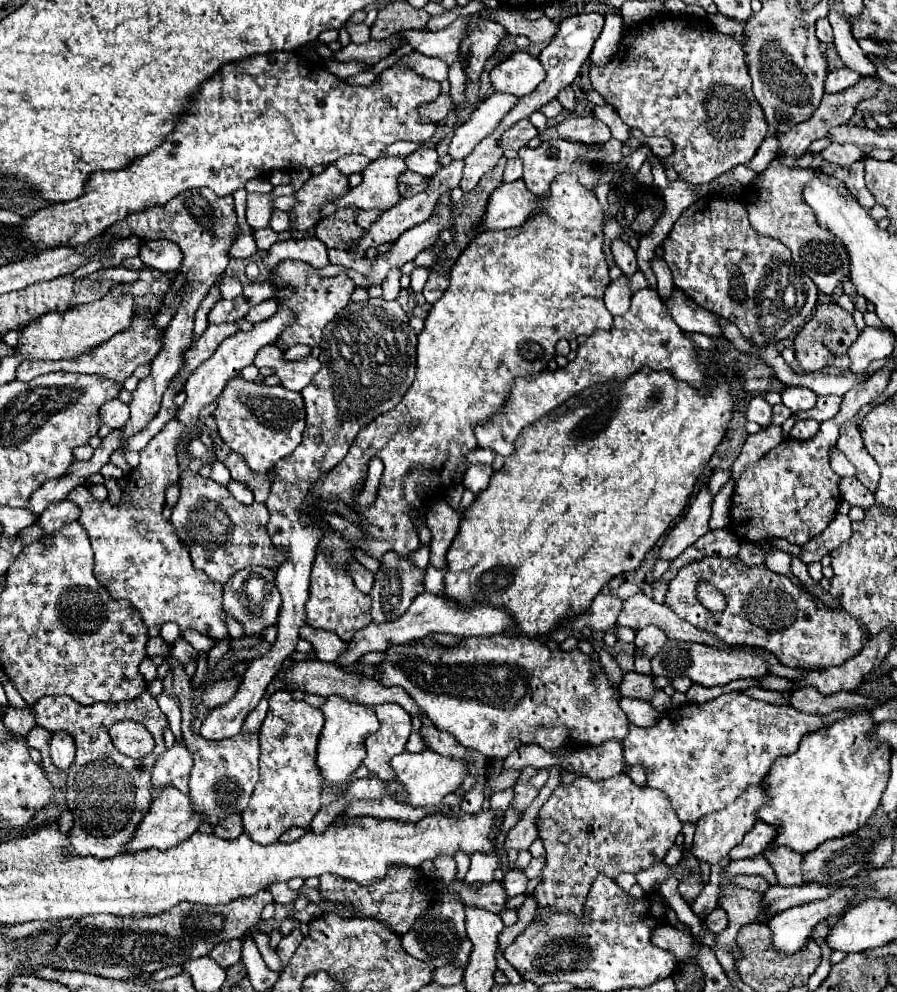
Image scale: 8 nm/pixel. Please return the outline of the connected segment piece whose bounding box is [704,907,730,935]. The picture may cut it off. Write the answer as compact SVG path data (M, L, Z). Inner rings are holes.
M716 907L716 909L714 909L714 911L704 919L704 923L708 925L708 929L710 929L712 933L718 935L720 931L724 931L724 929L728 927L730 921L728 921L728 915L726 915L720 907Z

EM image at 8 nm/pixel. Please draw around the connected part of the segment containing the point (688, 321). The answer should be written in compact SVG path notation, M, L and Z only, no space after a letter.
M674 289L672 297L664 303L674 321L678 321L678 327L688 333L702 333L708 337L722 337L722 325L720 317L702 309L692 299L682 295L678 289Z

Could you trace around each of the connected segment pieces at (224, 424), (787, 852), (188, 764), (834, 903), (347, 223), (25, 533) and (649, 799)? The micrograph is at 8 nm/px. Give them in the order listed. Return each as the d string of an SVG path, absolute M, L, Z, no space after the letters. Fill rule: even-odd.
M236 373L232 381L226 381L226 389L218 397L212 417L216 419L222 441L234 453L242 455L254 473L262 475L268 473L276 461L290 455L300 445L302 431L306 427L306 413L300 393L282 385L268 387L256 381L246 381L240 377L240 373Z
M778 847L778 849L766 849L764 857L770 861L776 877L778 877L778 885L784 887L792 887L792 885L804 885L806 879L802 877L802 855L794 853L788 847Z
M176 743L174 747L158 755L156 765L152 769L152 785L168 787L172 779L190 775L190 769L192 769L192 757L190 757L188 747L184 743Z
M842 887L834 889L828 899L796 905L782 913L776 913L768 921L774 951L778 955L792 955L800 951L810 939L810 931L814 929L814 925L826 917L842 913L854 897L856 897L854 889Z
M344 207L338 209L334 215L324 217L318 221L314 235L330 249L352 249L358 245L358 241L364 237L366 231L362 231L354 217L358 209L356 207Z
M38 523L33 524L30 527L24 528L20 534L23 541L23 546L29 545L35 541L38 541L42 536L42 528Z
M626 773L606 781L578 777L572 785L560 785L538 817L546 865L540 873L540 885L534 889L534 899L538 907L548 905L558 913L572 913L578 919L598 873L616 879L624 871L638 873L648 869L664 859L682 831L670 799L658 789L634 785Z

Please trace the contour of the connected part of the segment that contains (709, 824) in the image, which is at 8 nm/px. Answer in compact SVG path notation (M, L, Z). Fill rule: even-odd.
M754 785L752 789L748 789L746 793L742 793L734 803L730 803L726 809L710 813L706 817L702 817L696 823L696 833L694 833L694 843L692 843L692 855L698 861L706 861L710 865L720 863L734 845L738 845L744 837L744 833L754 825L756 821L756 811L768 803L766 791L762 789L762 785Z

